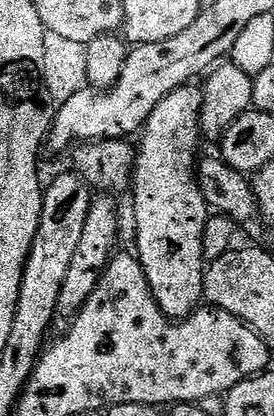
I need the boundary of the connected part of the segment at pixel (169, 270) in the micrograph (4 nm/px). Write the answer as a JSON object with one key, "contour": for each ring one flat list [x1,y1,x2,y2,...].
{"contour":[[160,108,160,112,154,110,151,112,149,120,147,120,144,129,141,131,140,139,141,138,142,144,138,144,136,148,134,177,132,179,132,190,134,186,134,230,138,233,138,250,136,249,136,257,138,263,144,268,146,279,150,285,150,291,154,293,154,298,160,304,160,308,168,317,175,320,181,320,190,317,195,310,199,309,200,303,203,301,204,280,206,279,204,267,208,262,208,257,206,258,206,250,208,250,206,234,207,227,212,218,202,218,202,206,208,201,208,194,207,191,196,181,196,170,194,166,194,157,200,154,200,144,192,144,192,146,188,146,188,130,174,130,174,118,166,118,166,108]]}

